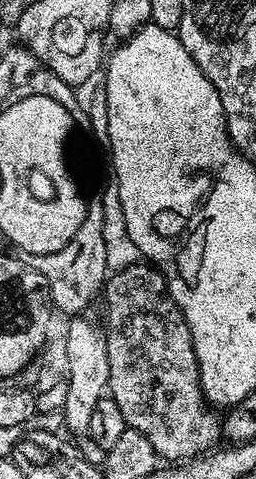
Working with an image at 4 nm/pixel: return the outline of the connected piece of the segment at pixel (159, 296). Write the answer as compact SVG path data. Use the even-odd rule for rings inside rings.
M138 262L127 269L112 271L105 281L101 296L104 301L107 299L107 387L110 399L121 406L127 427L145 434L155 453L167 462L186 462L212 451L223 436L223 425L220 417L214 416L216 413L212 405L203 397L193 338L181 310L167 292L167 279L150 263Z

